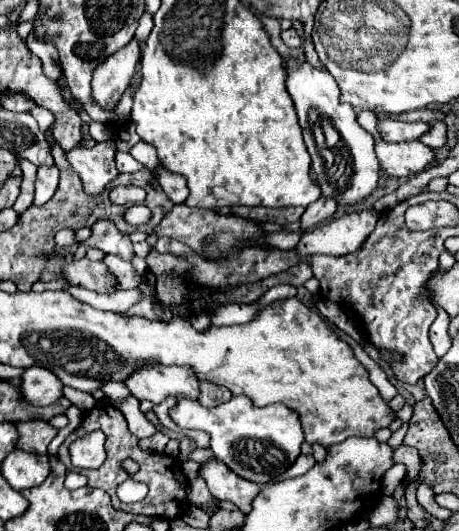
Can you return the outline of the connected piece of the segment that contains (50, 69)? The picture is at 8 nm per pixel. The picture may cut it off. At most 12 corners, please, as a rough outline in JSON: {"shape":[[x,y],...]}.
{"shape":[[35,39],[26,44],[40,58],[44,74],[57,81],[62,70],[55,46]]}

